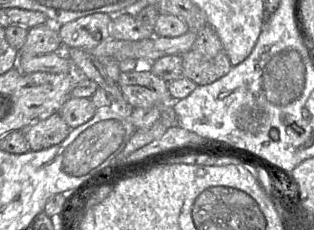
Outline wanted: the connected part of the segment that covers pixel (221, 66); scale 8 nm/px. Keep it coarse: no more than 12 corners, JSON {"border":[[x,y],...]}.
{"border":[[212,27],[181,55],[183,77],[202,86],[232,65]]}

